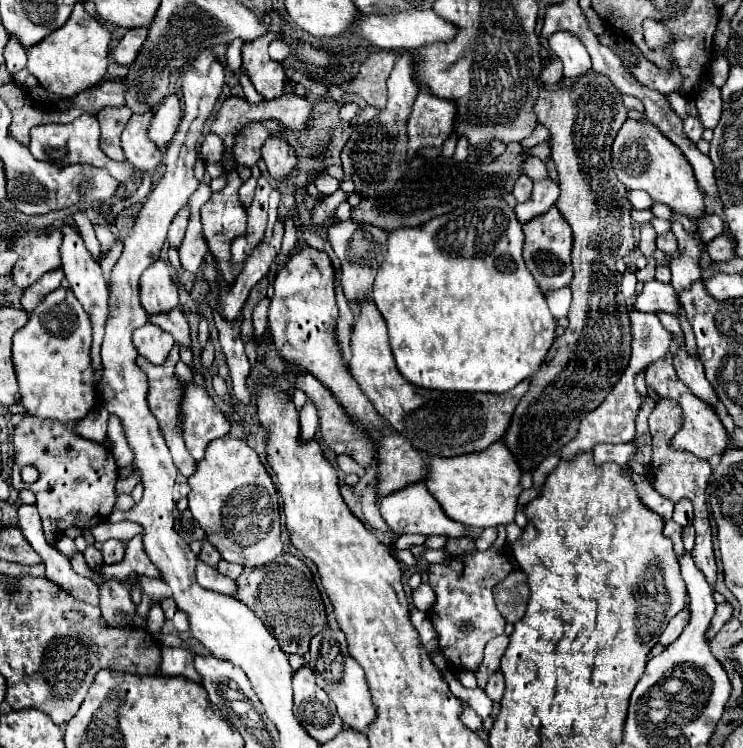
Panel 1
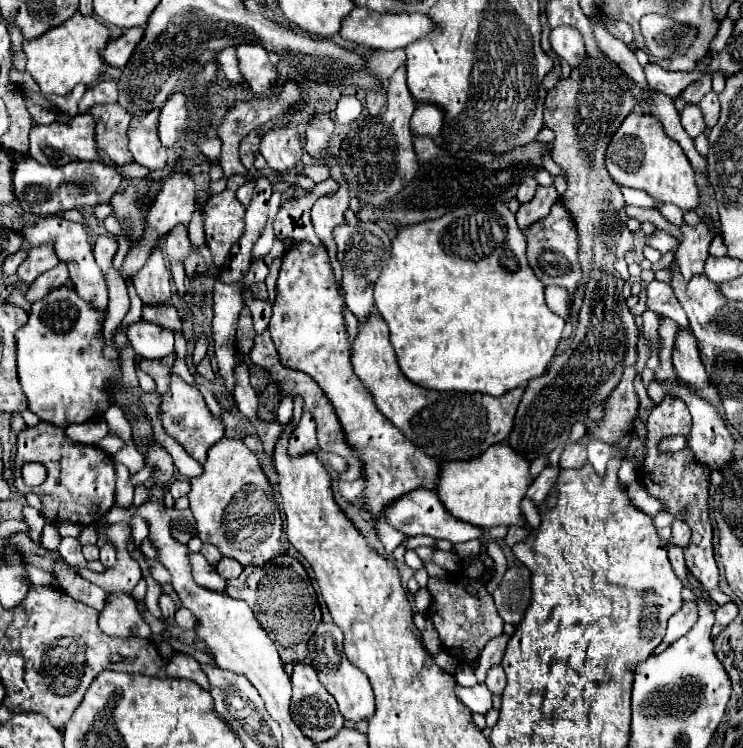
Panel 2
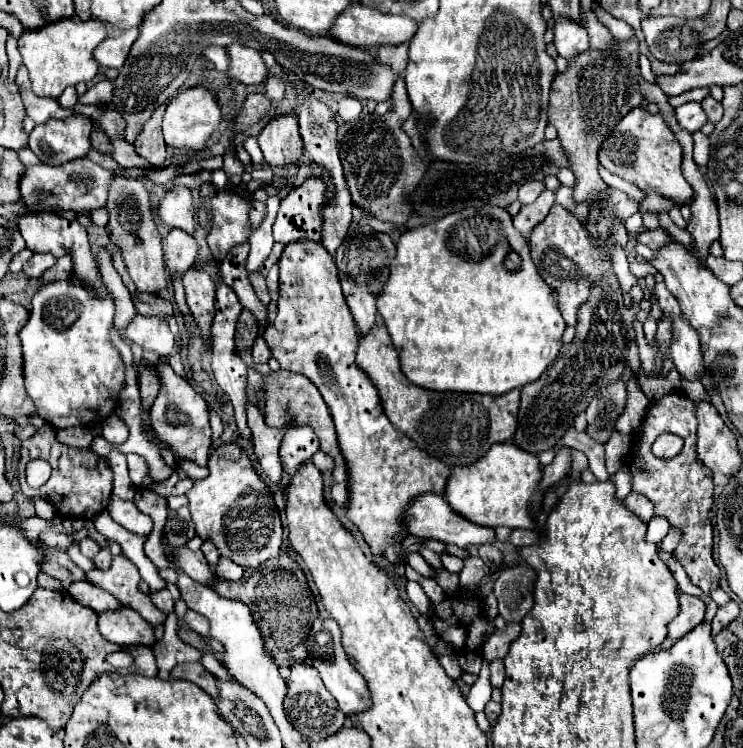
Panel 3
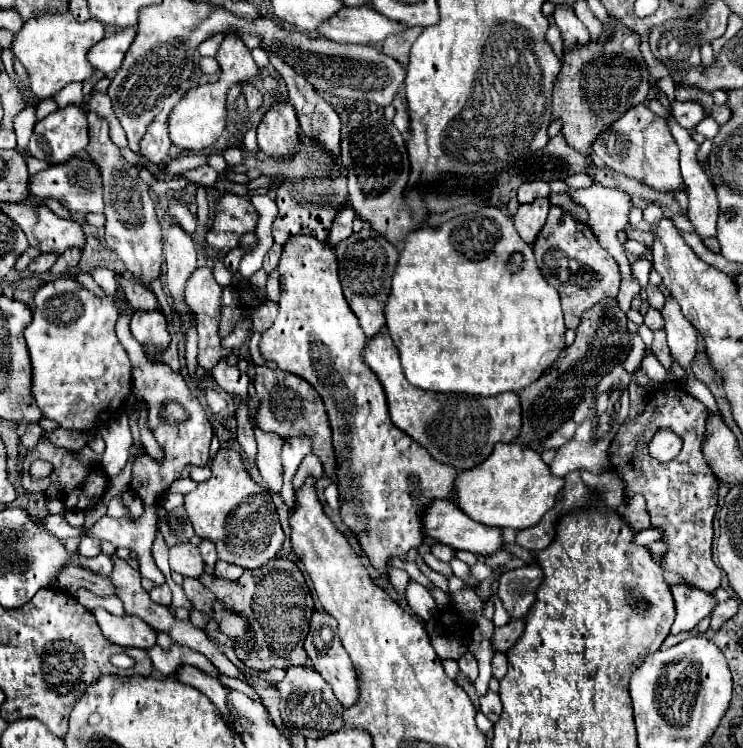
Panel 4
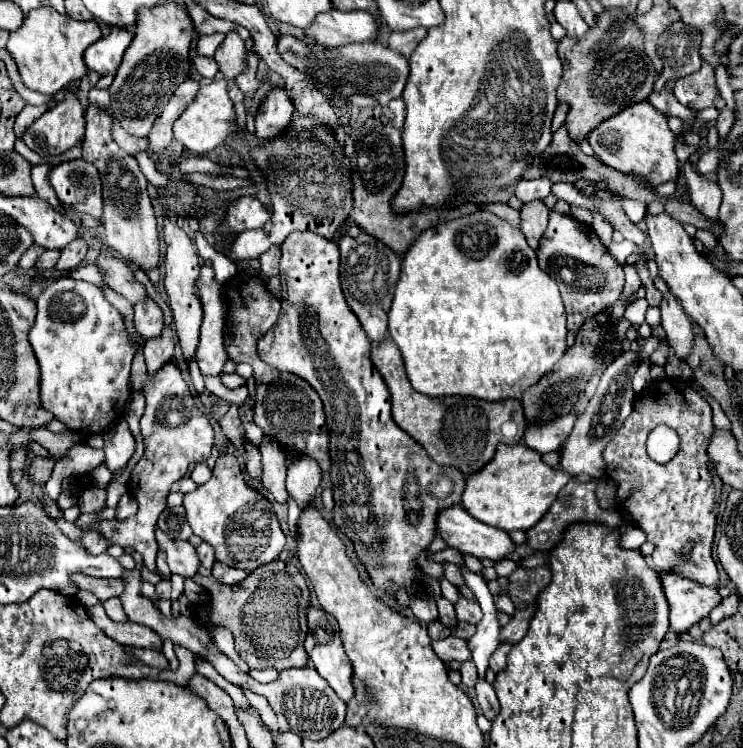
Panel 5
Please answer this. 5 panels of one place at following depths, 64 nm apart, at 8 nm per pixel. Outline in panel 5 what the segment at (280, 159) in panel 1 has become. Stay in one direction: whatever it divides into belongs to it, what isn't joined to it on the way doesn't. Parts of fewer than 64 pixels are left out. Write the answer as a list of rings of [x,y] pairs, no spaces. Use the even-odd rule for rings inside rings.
[[[274,86],[256,112],[256,136],[258,138],[274,138],[288,130],[288,124],[294,114],[294,104],[288,98],[284,88]]]

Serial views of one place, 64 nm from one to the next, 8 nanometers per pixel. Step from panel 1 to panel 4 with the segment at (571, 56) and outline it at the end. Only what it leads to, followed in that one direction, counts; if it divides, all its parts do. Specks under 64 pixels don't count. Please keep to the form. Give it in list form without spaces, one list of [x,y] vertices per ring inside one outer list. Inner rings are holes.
[[[556,6],[554,20],[564,36],[564,48],[570,48],[572,44],[586,44],[590,40],[588,28],[578,20],[572,6]]]

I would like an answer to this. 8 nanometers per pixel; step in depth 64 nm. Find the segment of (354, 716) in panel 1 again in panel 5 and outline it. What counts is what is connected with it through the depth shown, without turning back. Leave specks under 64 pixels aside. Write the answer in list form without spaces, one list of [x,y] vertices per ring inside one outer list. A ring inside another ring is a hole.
[[[308,606],[306,620],[308,620],[308,634],[306,634],[306,640],[304,640],[304,648],[306,648],[308,656],[312,658],[318,674],[334,688],[338,698],[348,702],[354,696],[352,664],[348,664],[348,658],[344,656],[344,648],[342,648],[342,640],[340,640],[336,620],[332,616],[328,616],[328,612],[324,612],[320,608],[314,608],[314,606]]]

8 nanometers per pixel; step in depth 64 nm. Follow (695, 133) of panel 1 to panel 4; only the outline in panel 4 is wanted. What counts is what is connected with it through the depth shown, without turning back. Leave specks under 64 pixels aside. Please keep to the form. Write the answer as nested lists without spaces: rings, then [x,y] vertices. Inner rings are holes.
[[[670,102],[670,110],[676,122],[690,132],[704,118],[704,108],[698,102]]]

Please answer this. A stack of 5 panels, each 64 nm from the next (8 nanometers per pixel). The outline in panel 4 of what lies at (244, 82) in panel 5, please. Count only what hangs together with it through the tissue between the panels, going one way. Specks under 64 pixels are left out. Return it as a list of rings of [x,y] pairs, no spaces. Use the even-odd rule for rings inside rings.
[[[242,84],[242,86],[242,92],[246,98],[248,110],[251,112],[256,111],[256,108],[260,106],[260,102],[262,102],[261,93],[253,84]]]

